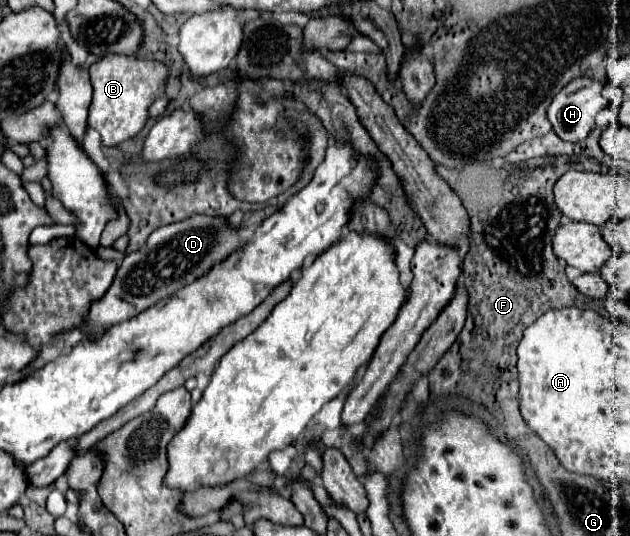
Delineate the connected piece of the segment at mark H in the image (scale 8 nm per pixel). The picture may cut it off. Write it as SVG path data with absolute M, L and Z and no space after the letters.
M581 76L581 78L575 78L573 82L569 82L551 102L549 110L547 110L547 116L549 116L549 122L555 130L555 134L561 138L561 140L567 140L567 142L581 142L589 136L589 132L595 128L595 116L599 114L599 110L603 108L609 108L609 100L603 98L603 90L605 90L605 84L589 78L589 76Z

